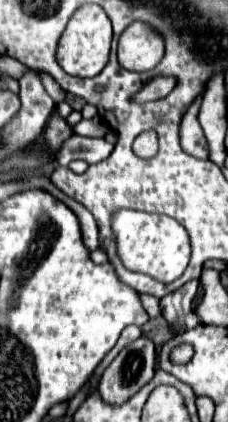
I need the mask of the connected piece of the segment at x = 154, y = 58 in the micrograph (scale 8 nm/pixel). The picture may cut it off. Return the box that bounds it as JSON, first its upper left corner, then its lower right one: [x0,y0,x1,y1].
[118,21,164,72]

